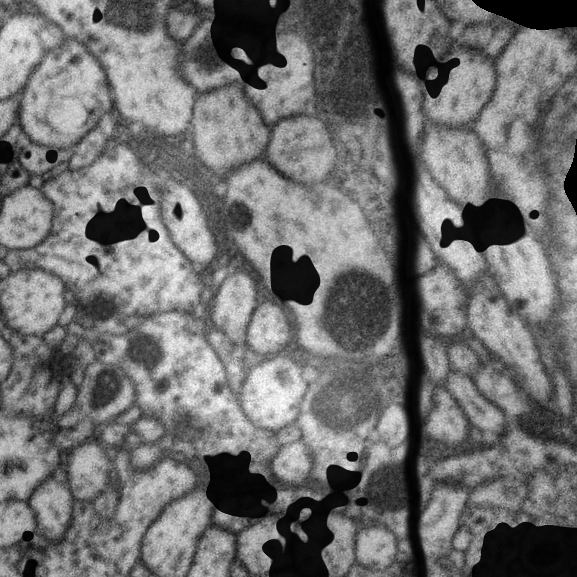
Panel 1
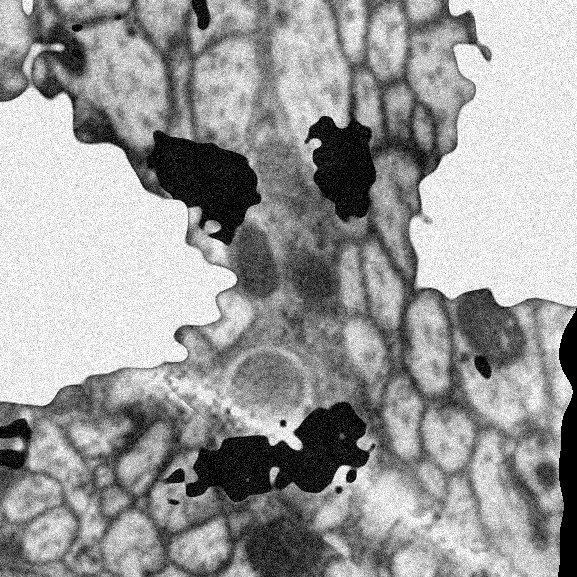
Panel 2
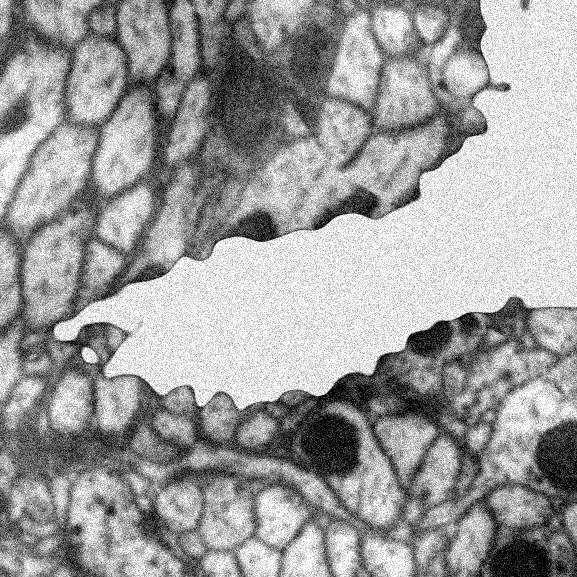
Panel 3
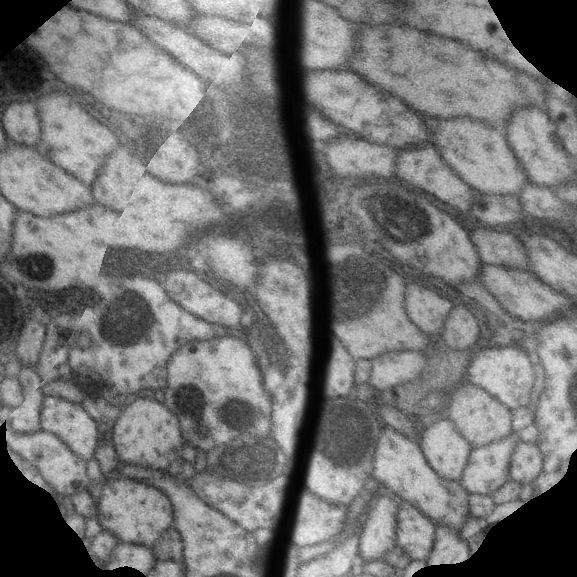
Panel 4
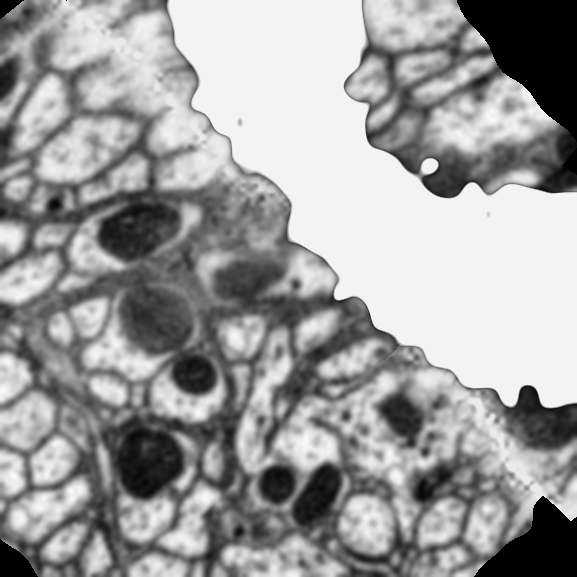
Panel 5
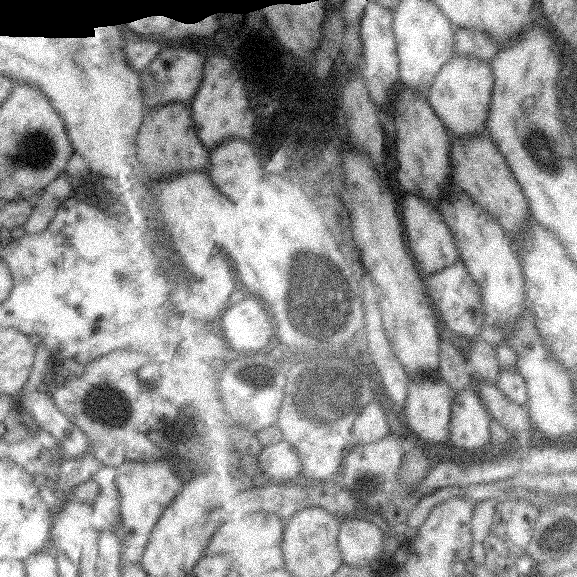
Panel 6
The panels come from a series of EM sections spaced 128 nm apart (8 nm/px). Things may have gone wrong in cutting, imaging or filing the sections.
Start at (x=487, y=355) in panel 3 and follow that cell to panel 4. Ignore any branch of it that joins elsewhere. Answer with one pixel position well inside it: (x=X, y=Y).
(x=265, y=507)

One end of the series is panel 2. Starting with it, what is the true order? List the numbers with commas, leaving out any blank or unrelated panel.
2, 4, 5, 3, 6, 1

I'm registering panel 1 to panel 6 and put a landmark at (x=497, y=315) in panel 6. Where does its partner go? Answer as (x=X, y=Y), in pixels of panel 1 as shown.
(x=476, y=330)

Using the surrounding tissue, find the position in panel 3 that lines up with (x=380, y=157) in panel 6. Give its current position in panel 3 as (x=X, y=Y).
(x=179, y=124)

